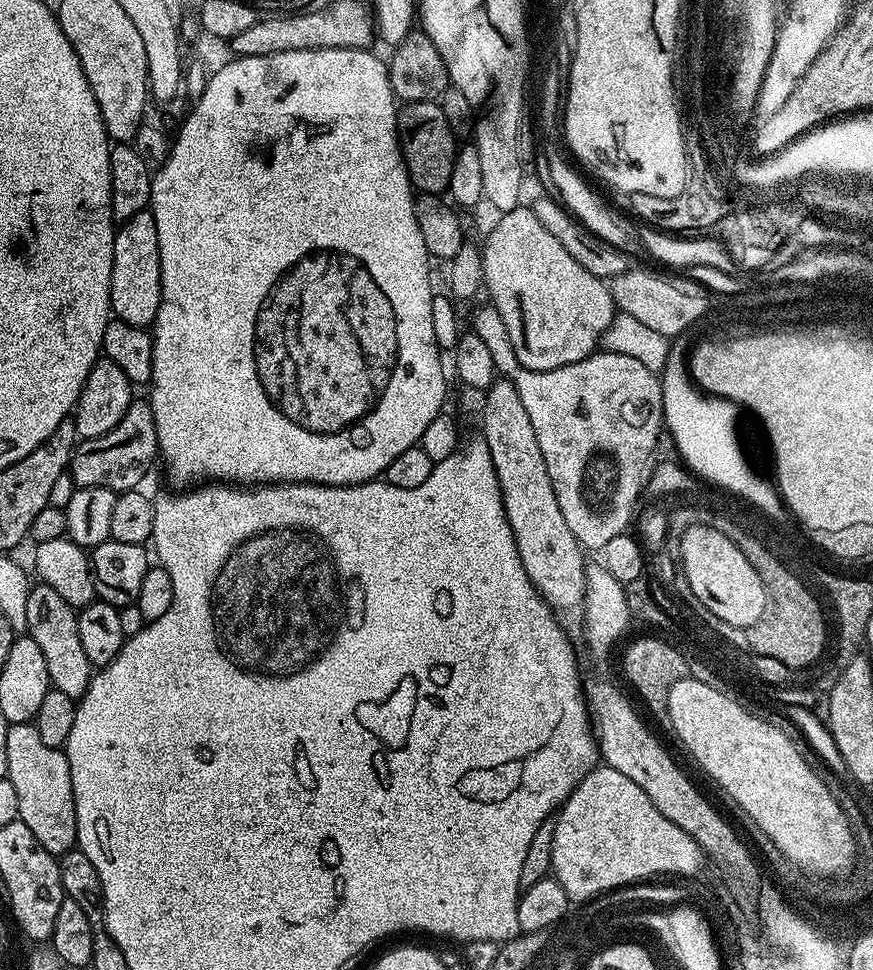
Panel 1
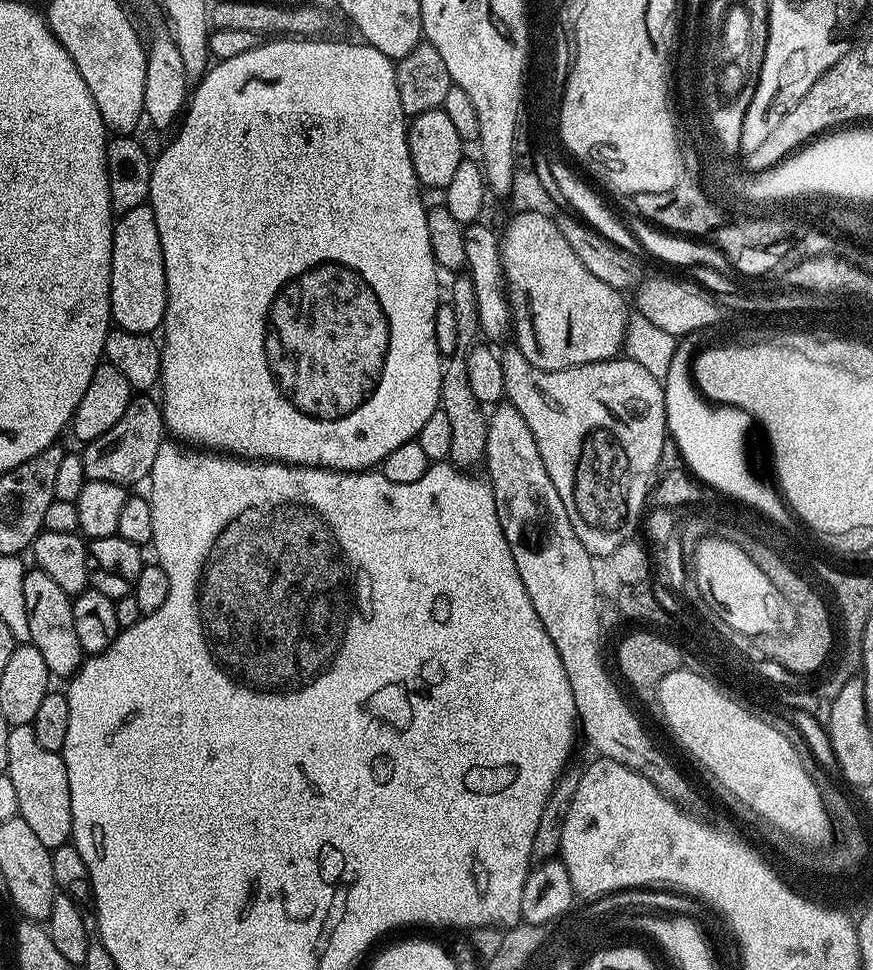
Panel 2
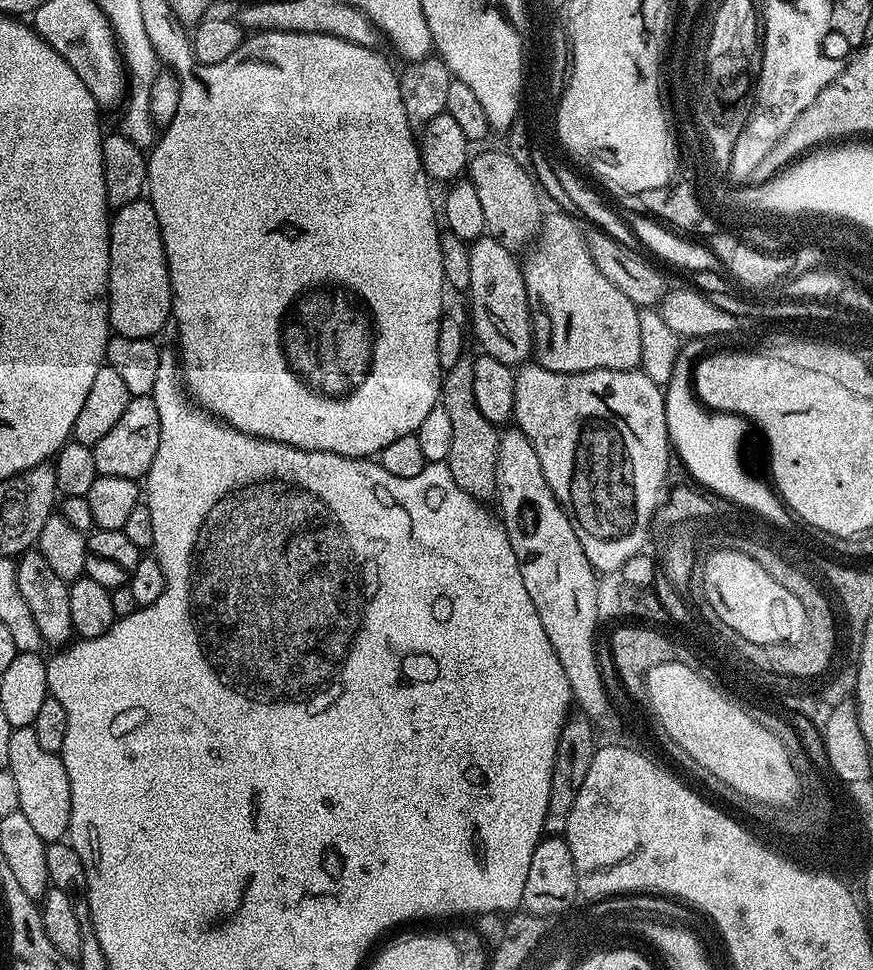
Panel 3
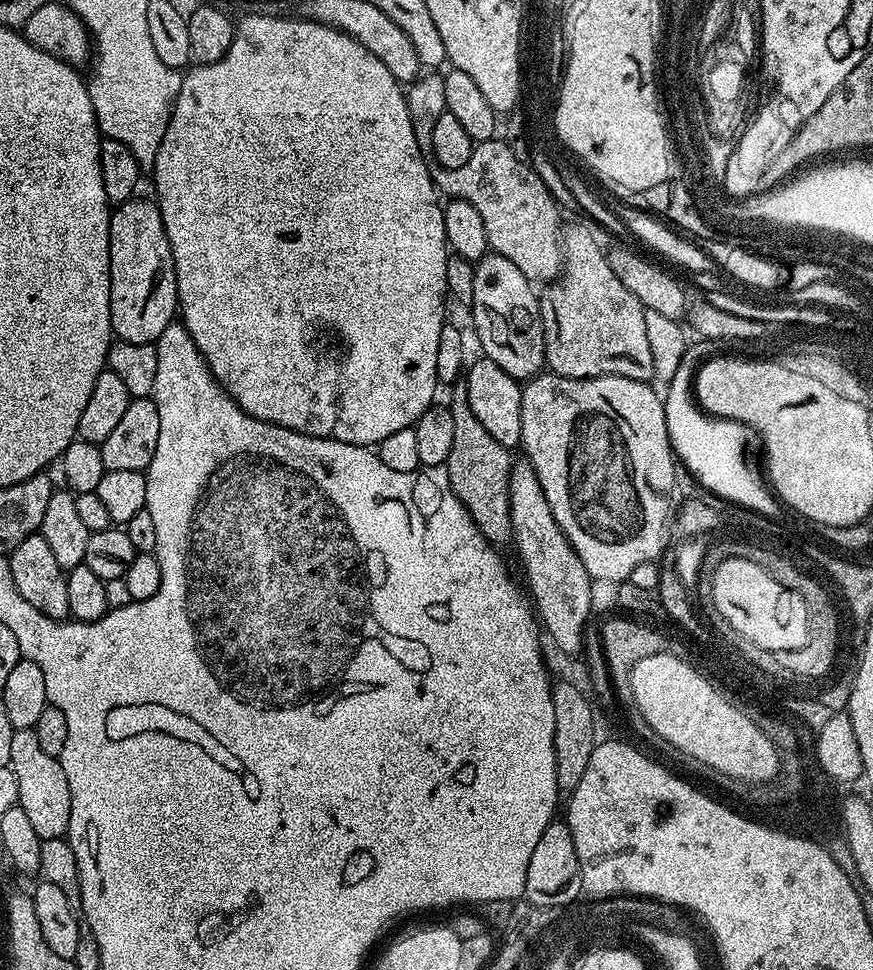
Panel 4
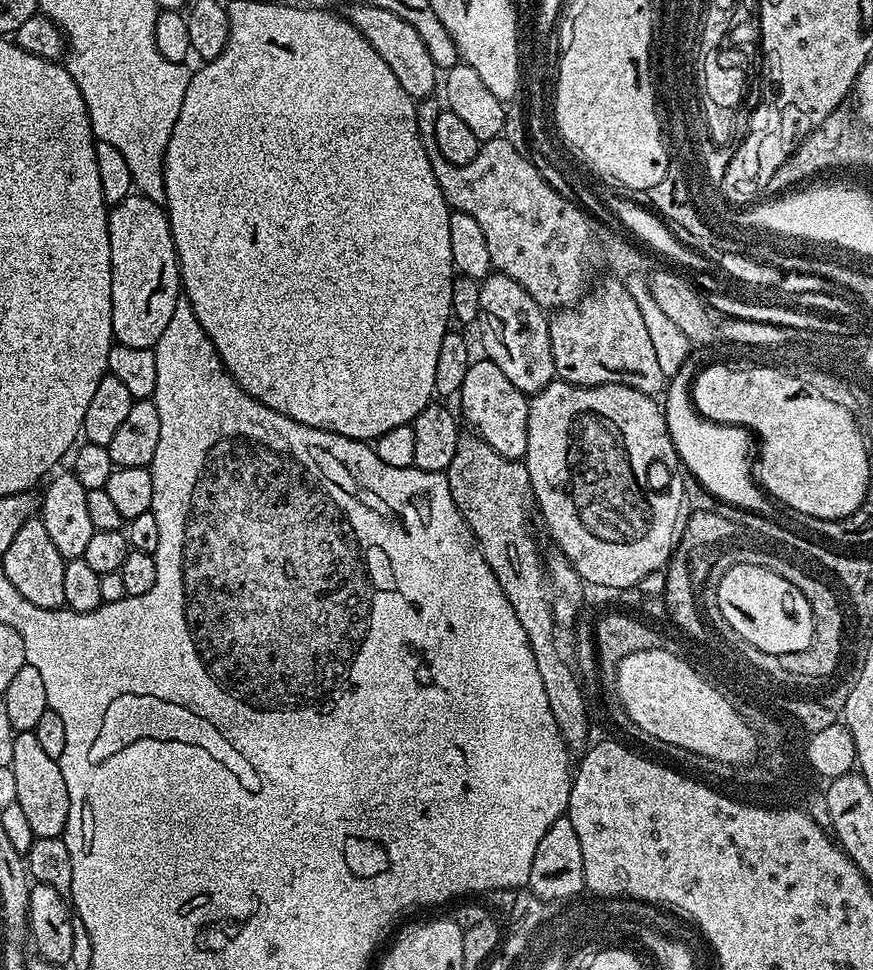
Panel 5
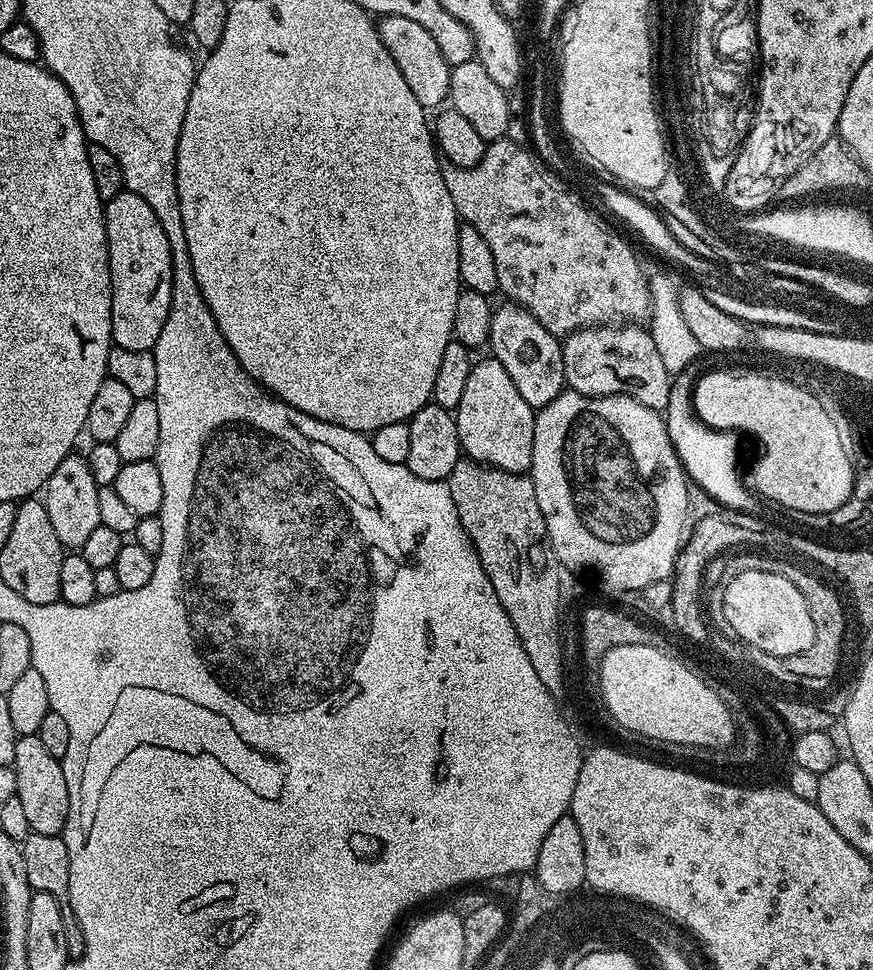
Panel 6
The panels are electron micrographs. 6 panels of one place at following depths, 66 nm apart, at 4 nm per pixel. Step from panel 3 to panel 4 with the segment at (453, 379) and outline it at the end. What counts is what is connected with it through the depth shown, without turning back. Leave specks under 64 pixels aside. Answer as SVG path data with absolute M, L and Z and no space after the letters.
M463 382L451 385L452 401L450 407L454 414L454 443L450 445L450 458L447 462L450 486L466 506L470 518L478 530L493 546L509 543L512 540L512 523L510 522L510 474L514 463L513 453L494 442L489 432L482 427L482 422L470 410L470 402Z

